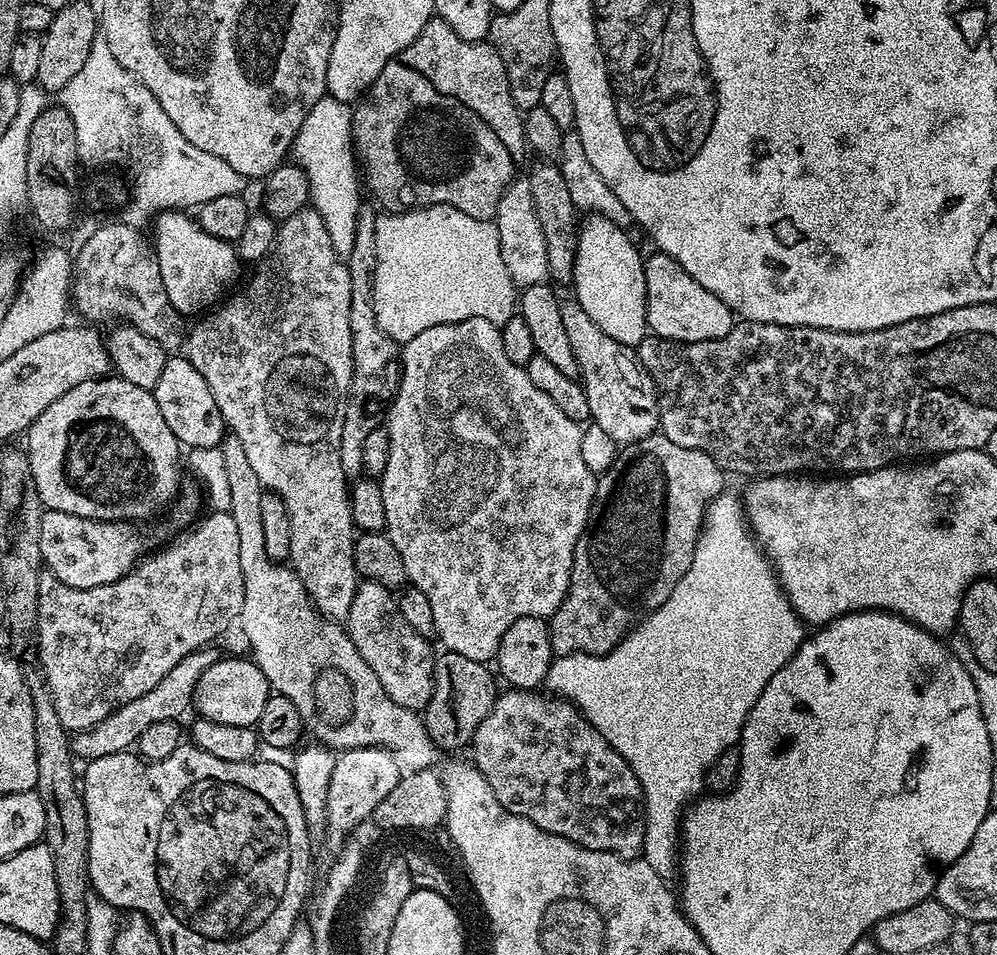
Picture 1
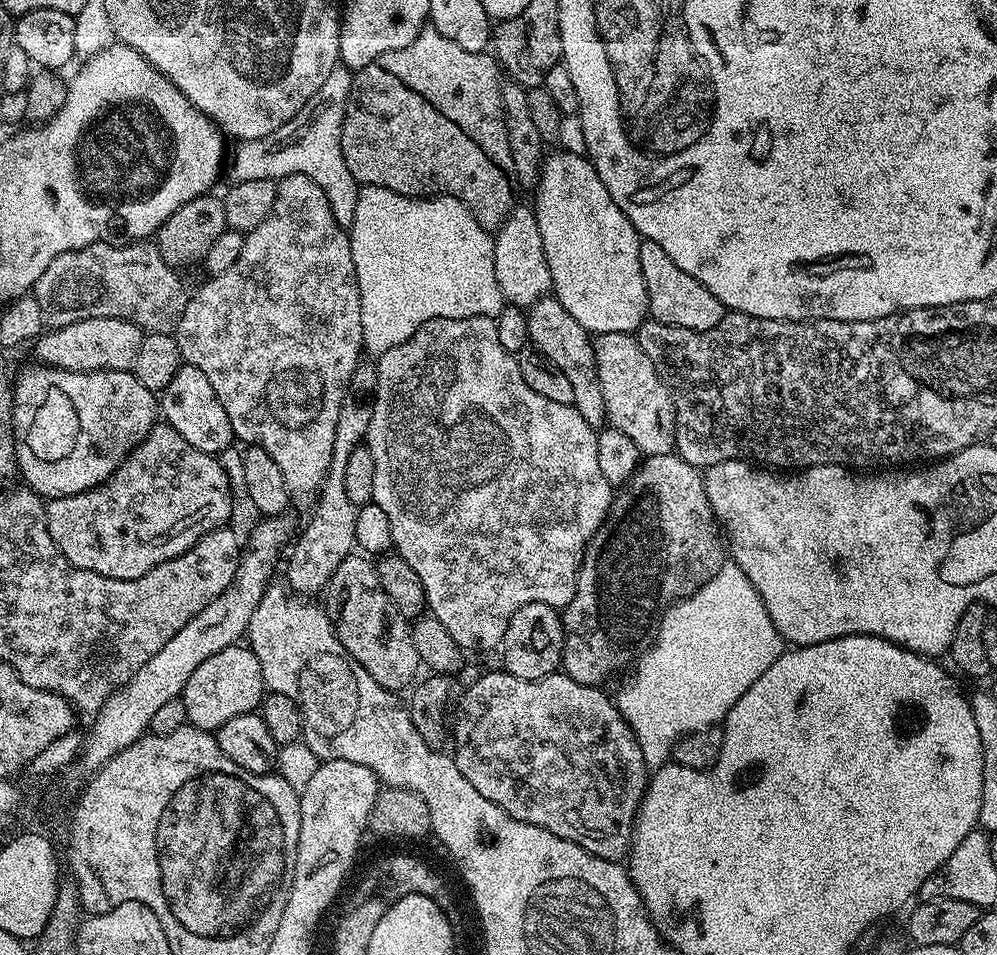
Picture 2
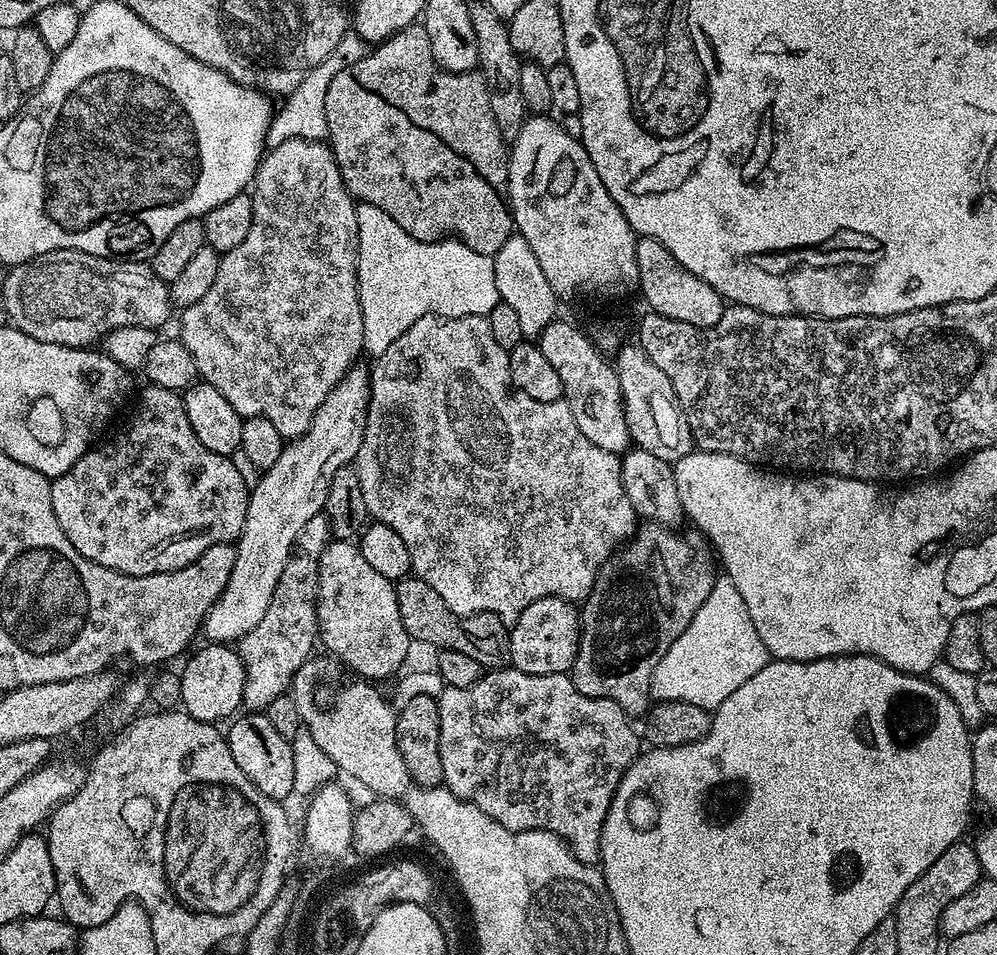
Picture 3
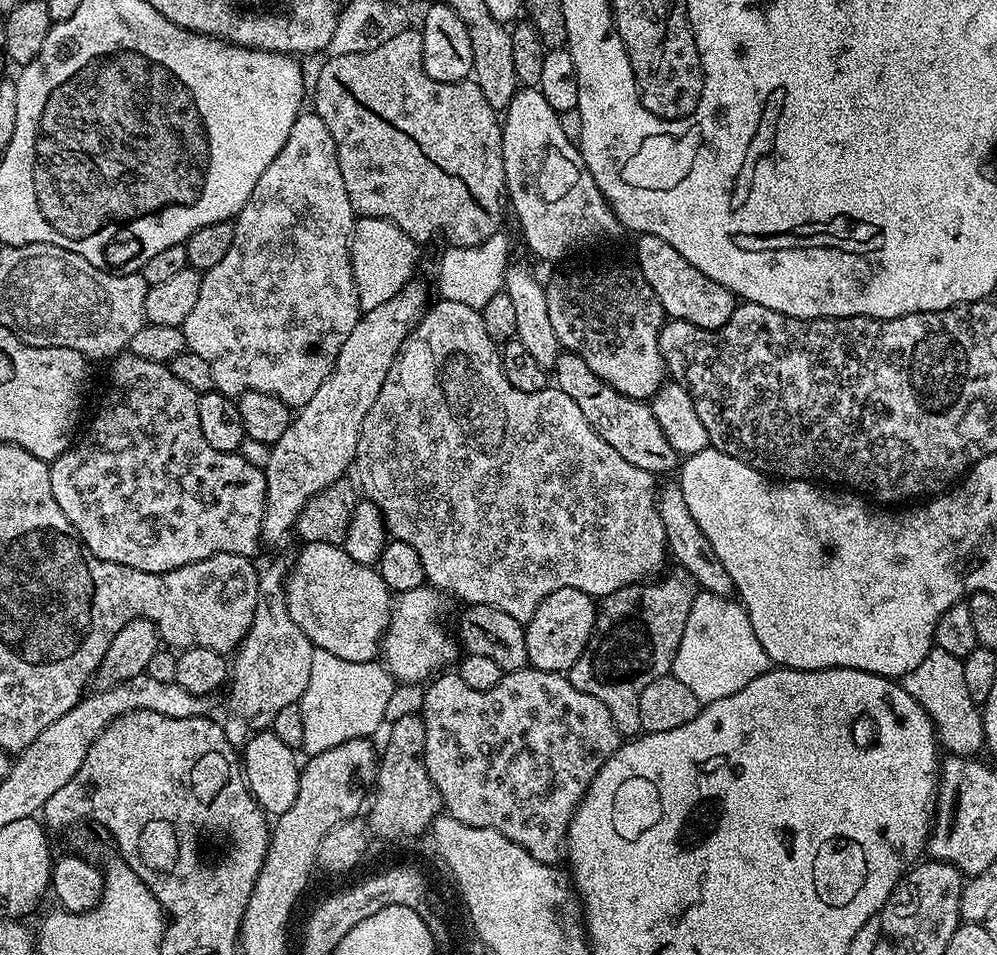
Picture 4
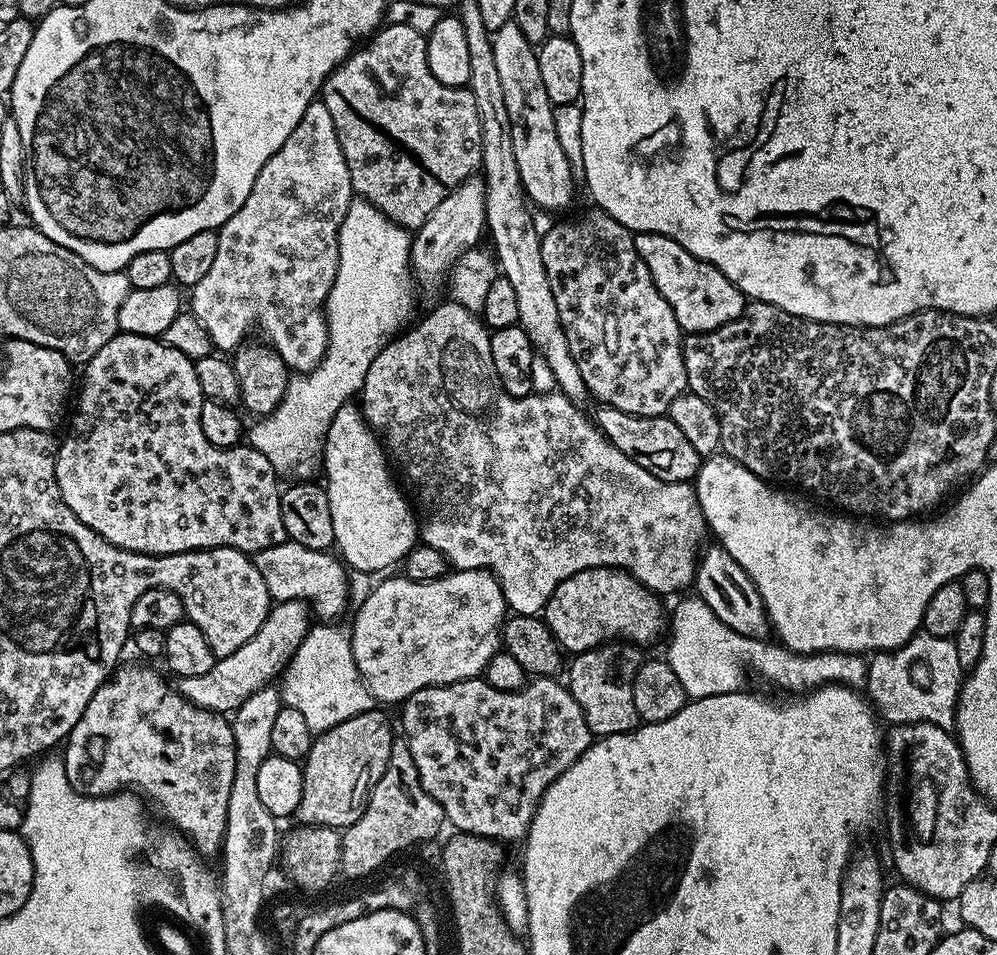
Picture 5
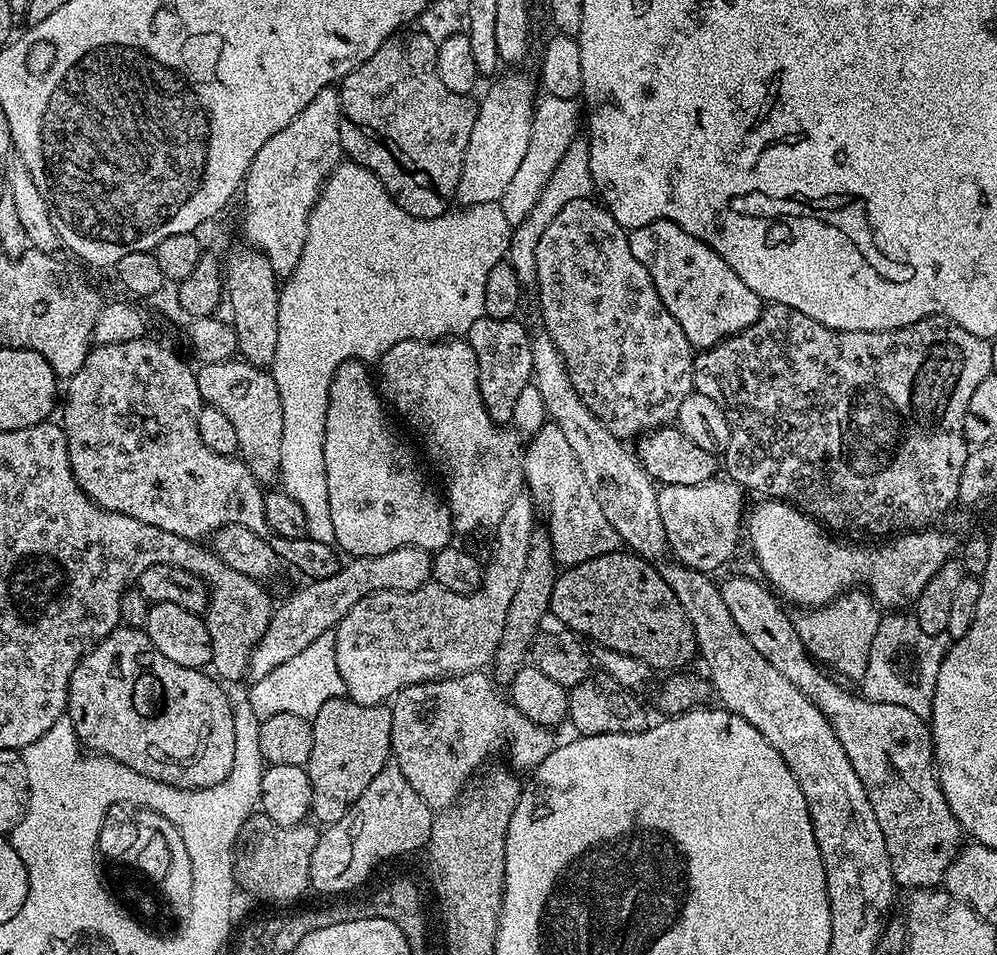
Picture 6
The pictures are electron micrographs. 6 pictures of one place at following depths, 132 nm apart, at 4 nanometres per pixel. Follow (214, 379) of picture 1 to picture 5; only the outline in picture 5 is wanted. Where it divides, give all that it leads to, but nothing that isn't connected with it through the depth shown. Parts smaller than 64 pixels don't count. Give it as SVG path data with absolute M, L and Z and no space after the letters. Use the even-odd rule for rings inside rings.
M317 98L310 106L306 106L306 114L302 114L302 122L294 126L294 134L290 134L290 138L282 142L278 154L274 154L270 162L266 162L266 166L258 170L258 178L254 178L254 190L250 190L246 202L242 202L240 209L218 230L218 254L214 257L210 271L203 276L202 282L191 285L190 311L198 318L198 322L202 322L202 326L210 334L213 349L224 354L235 353L236 349L251 337L248 335L251 334L252 327L257 324L264 331L263 339L279 354L282 362L286 362L289 370L296 374L314 371L318 362L322 362L328 349L328 323L324 320L324 303L328 300L330 286L334 286L338 274L338 234L346 218L346 210L352 204L353 199L350 170L346 166L342 146L338 146L338 130L334 130L334 118L330 118L330 110L326 110L323 99Z

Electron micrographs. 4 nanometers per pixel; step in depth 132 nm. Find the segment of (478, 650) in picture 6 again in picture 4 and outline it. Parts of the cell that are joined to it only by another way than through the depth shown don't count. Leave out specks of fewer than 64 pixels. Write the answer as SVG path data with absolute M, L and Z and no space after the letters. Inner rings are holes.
M431 586L406 590L393 599L392 617L384 632L382 663L396 682L405 680L408 684L416 684L419 680L427 681L433 675L432 668L447 669L451 665L448 663L457 659L457 641L448 637L440 621L444 616L444 600L445 593Z

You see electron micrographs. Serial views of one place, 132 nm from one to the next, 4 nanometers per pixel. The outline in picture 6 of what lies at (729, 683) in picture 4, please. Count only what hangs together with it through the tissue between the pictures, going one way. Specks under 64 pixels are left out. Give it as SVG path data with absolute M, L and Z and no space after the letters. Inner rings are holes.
M852 590L836 597L827 606L801 612L804 613L795 617L796 629L809 653L817 661L825 660L829 664L827 667L833 673L838 672L854 682L860 682L866 674L866 666L870 659L870 646L874 636L878 634L878 626L882 617L881 609L871 595L864 590Z

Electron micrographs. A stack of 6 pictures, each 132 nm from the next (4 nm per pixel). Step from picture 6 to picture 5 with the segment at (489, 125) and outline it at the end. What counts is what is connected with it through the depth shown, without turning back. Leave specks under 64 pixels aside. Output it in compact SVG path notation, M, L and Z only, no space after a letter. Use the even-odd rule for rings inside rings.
M483 175L468 176L438 206L434 206L434 214L422 222L422 226L415 229L412 236L412 274L415 281L422 287L440 288L445 284L450 276L452 267L462 258L464 252L477 247L481 243L480 235L483 237L486 232L486 186L484 185Z

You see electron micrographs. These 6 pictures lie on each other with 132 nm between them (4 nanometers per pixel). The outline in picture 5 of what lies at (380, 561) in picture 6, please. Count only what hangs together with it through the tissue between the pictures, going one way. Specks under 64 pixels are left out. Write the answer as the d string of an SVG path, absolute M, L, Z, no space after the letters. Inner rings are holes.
M282 600L273 603L266 622L262 622L258 634L246 642L246 646L234 650L234 654L217 659L206 674L182 676L175 681L174 687L182 698L194 706L221 714L235 713L236 709L258 690L269 687L272 679L279 677L301 642L307 636L310 627L310 609L302 600Z

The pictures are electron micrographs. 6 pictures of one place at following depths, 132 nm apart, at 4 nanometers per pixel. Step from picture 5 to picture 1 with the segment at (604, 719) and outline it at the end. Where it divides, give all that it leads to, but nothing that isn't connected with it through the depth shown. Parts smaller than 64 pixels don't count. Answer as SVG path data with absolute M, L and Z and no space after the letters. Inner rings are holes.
M659 430L617 451L612 465L599 473L596 481L588 525L574 550L566 598L547 621L550 646L556 656L575 652L602 656L605 652L613 652L641 618L658 610L658 606L670 598L670 590L674 590L682 574L690 570L696 543L704 528L704 515L713 498L725 491L724 479L724 469L710 458L710 454L677 446Z

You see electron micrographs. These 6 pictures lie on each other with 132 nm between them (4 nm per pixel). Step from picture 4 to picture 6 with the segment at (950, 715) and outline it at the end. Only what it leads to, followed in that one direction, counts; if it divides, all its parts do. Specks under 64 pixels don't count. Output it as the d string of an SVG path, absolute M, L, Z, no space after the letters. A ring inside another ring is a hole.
M908 613L881 617L878 634L874 636L870 646L866 674L860 681L861 695L868 701L905 706L919 717L929 719L933 698L936 696L938 671L951 641L947 633L926 633L915 615Z

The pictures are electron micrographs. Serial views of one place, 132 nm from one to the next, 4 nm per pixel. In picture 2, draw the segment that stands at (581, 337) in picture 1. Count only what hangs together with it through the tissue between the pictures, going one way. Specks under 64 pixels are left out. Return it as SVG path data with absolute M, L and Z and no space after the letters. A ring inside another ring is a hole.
M601 332L593 339L592 349L607 423L622 430L622 434L632 439L644 456L673 454L676 446L676 411L666 386L654 370L654 362L646 358L646 350L642 350L635 335Z

